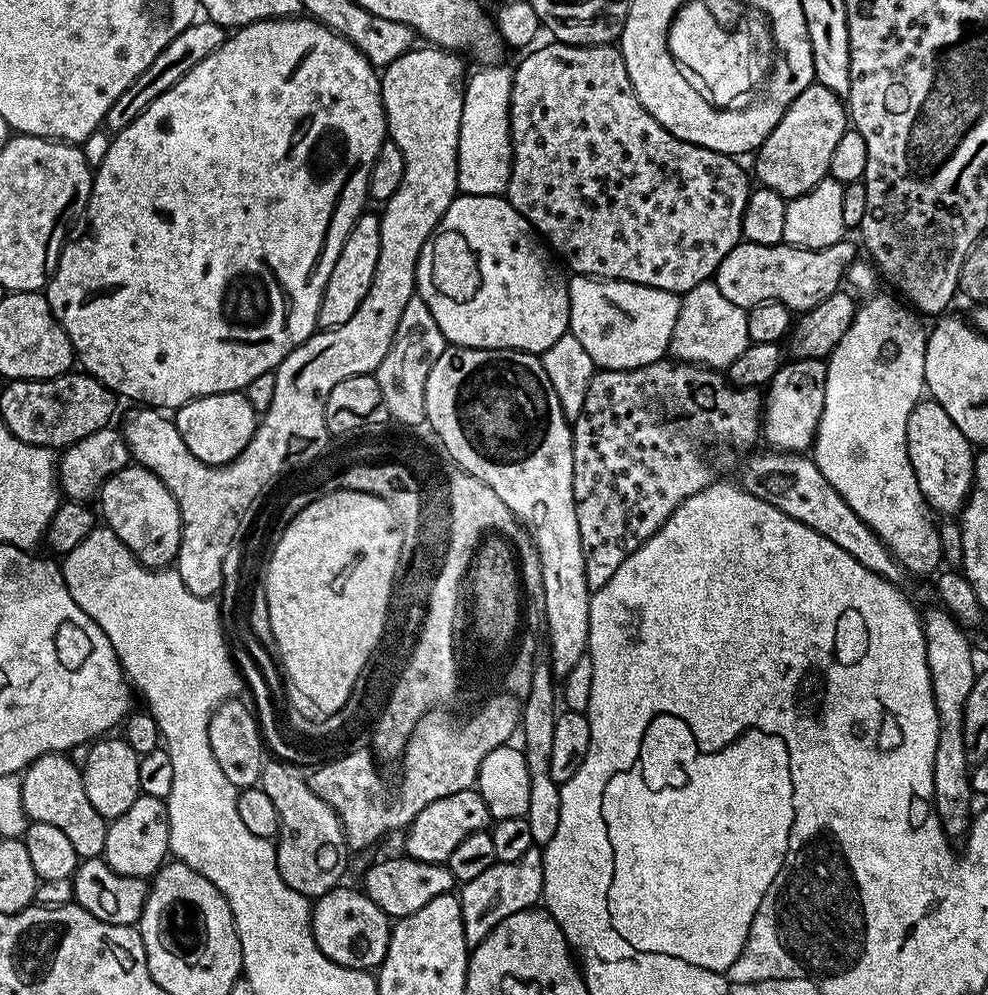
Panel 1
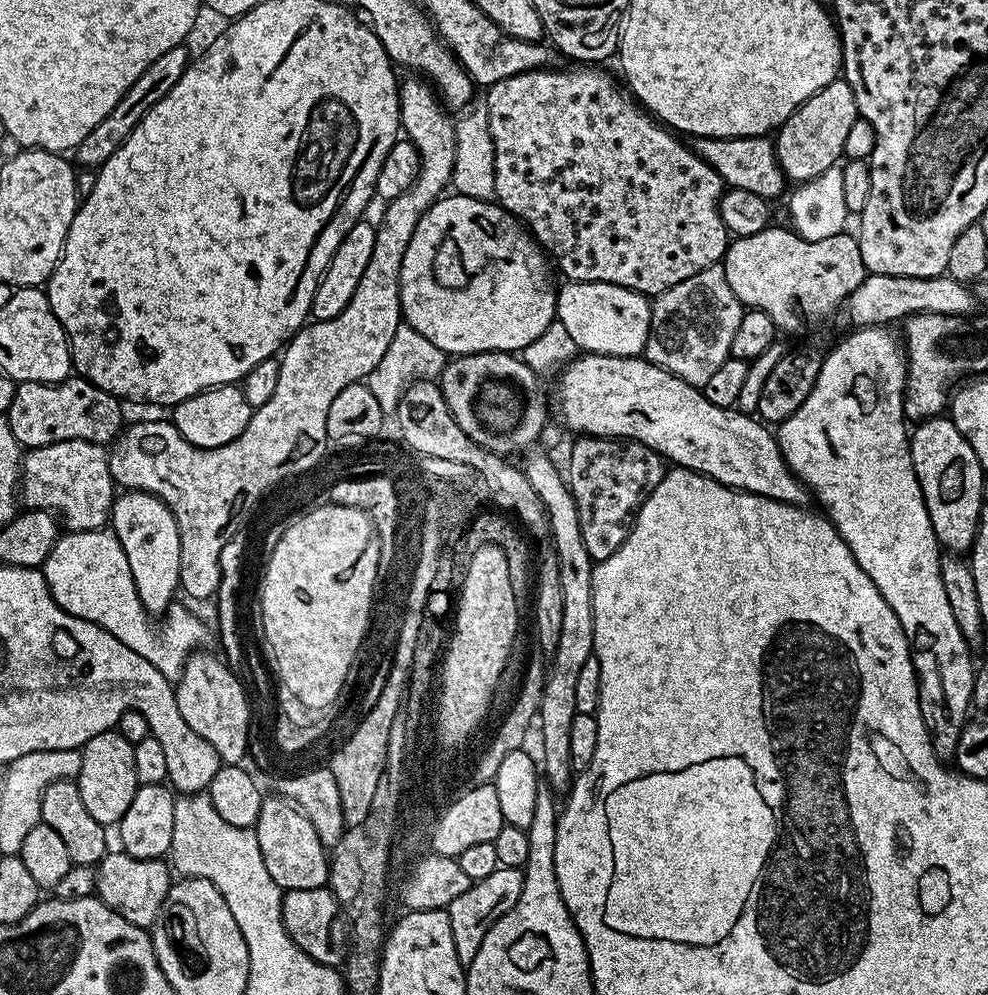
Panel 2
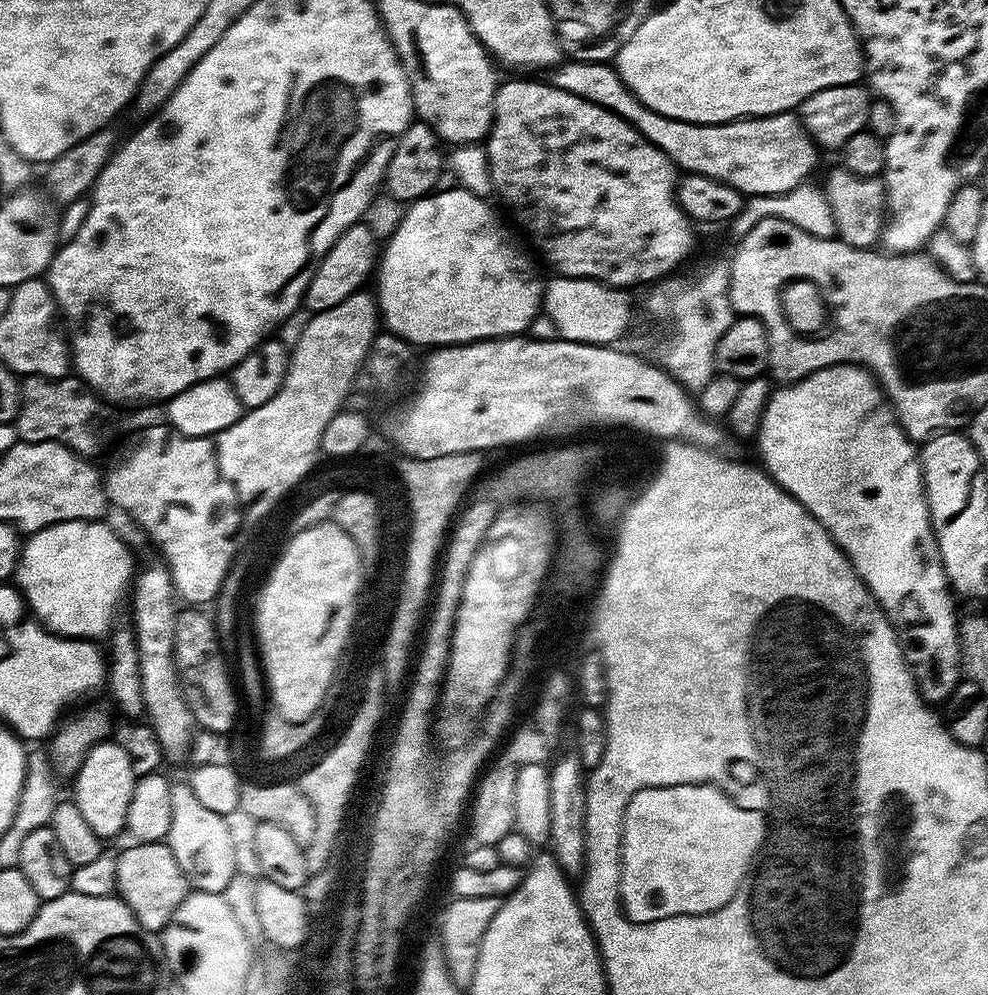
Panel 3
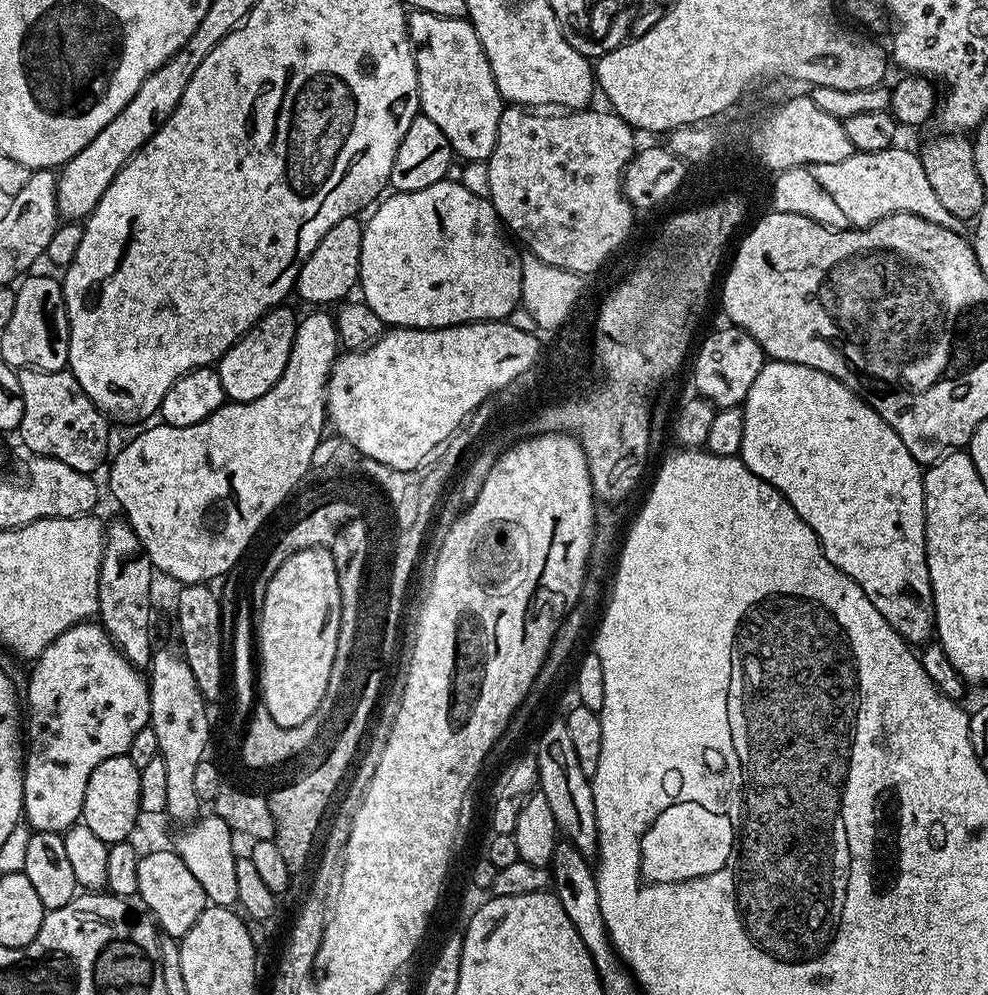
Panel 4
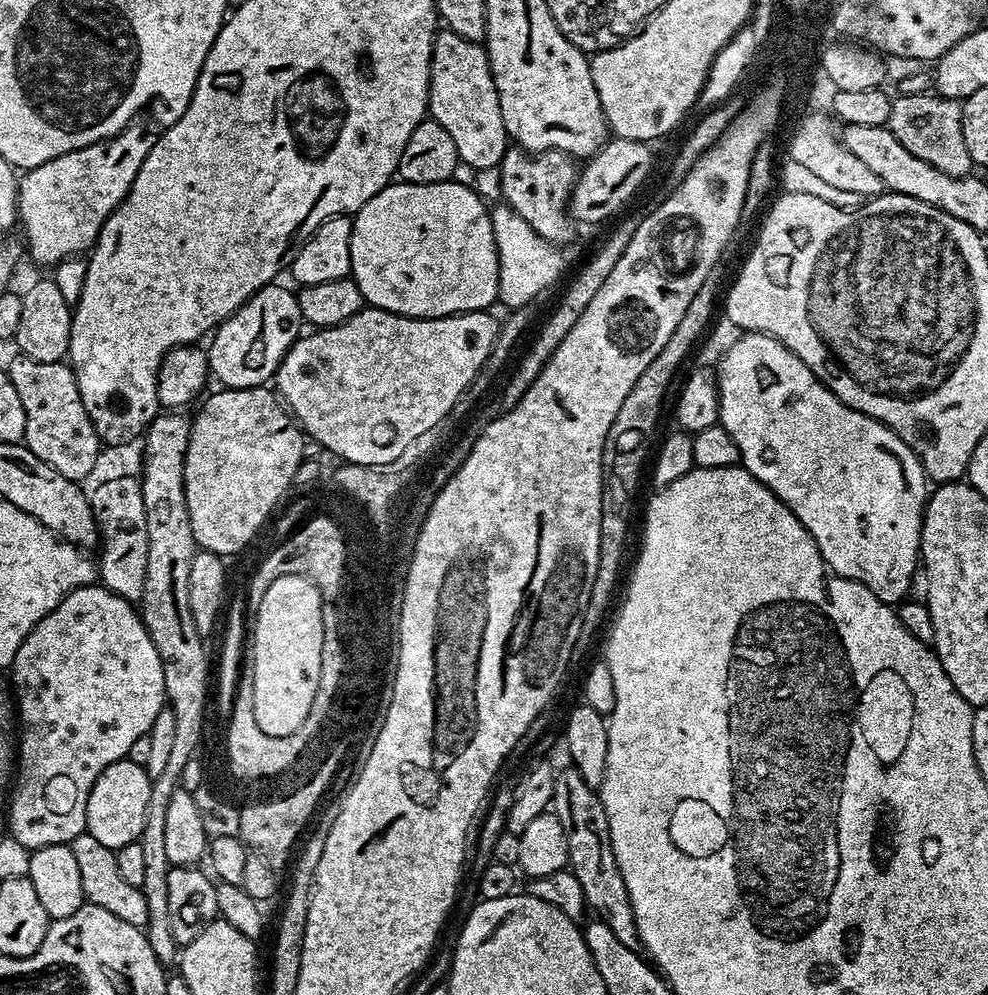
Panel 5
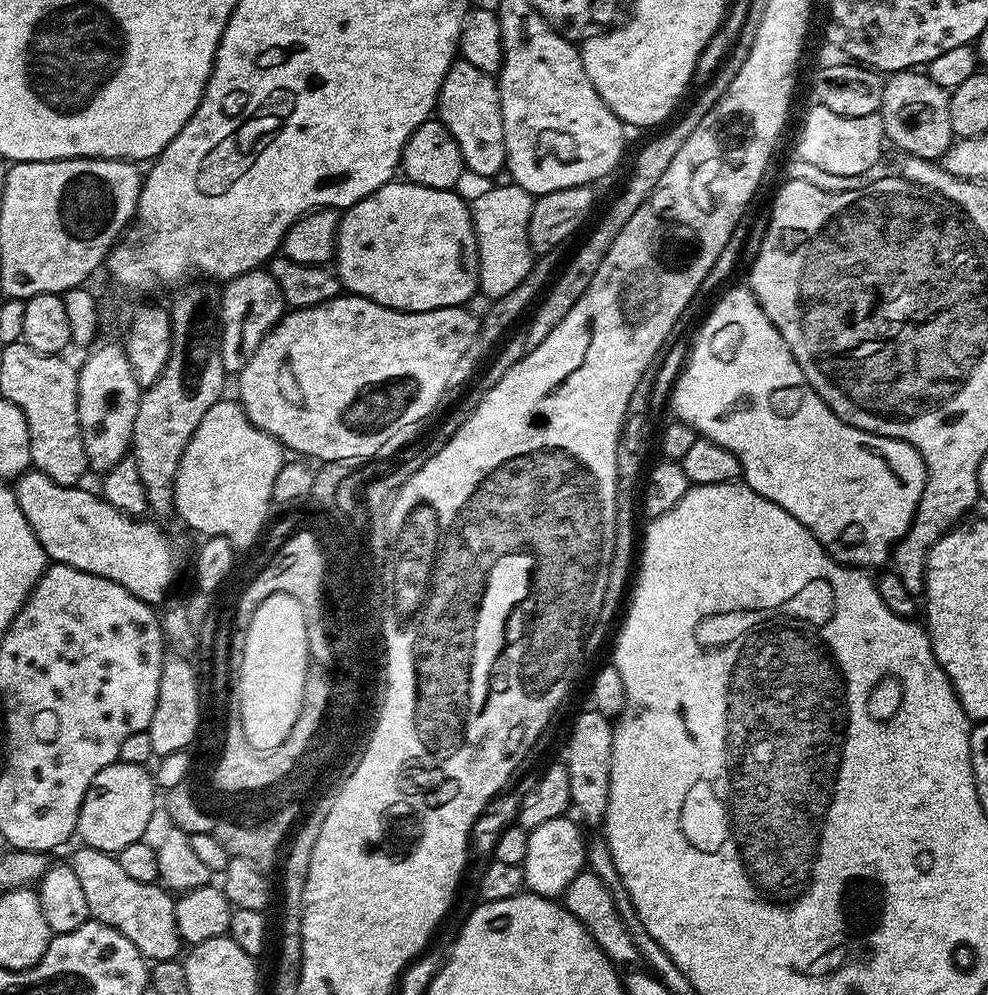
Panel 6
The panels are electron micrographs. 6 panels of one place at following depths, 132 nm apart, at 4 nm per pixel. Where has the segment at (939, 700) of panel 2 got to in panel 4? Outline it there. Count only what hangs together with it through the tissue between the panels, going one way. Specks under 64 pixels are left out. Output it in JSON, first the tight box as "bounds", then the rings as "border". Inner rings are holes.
{"bounds":[739,359,936,646],"border":[[[769,359],[762,366],[758,378],[754,378],[754,386],[750,386],[750,394],[746,394],[742,407],[746,418],[746,438],[742,438],[742,450],[739,457],[743,460],[744,465],[755,476],[777,488],[788,499],[790,506],[794,506],[794,510],[804,519],[806,526],[814,530],[821,546],[824,547],[829,565],[849,576],[854,582],[858,582],[858,586],[862,586],[866,598],[874,602],[874,610],[878,610],[878,614],[882,614],[882,618],[890,622],[892,629],[901,638],[907,640],[912,646],[920,646],[931,641],[936,627],[936,615],[934,614],[934,598],[930,586],[930,574],[926,566],[926,546],[924,545],[924,477],[921,465],[917,464],[910,450],[906,450],[902,438],[894,434],[892,427],[860,397],[858,392],[850,390],[838,378],[822,370],[814,370],[785,360]]]}

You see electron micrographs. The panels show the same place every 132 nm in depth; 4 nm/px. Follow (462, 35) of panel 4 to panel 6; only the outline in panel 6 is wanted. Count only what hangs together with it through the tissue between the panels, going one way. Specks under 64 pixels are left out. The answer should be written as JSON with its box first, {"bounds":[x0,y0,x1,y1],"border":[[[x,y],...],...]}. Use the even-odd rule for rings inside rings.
{"bounds":[438,62,506,177],"border":[[[457,62],[453,64],[444,84],[440,87],[438,119],[458,142],[467,171],[495,177],[506,168],[506,142],[502,130],[500,89],[497,81],[474,66]]]}

